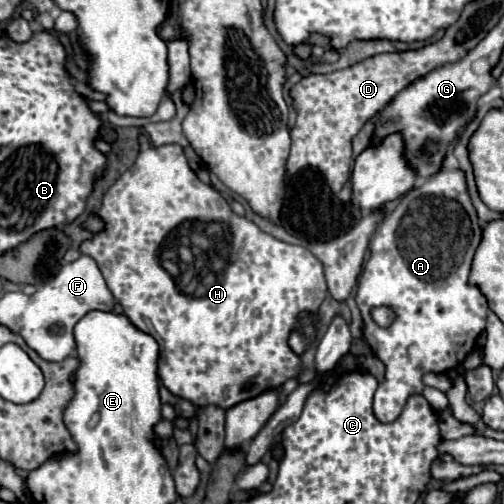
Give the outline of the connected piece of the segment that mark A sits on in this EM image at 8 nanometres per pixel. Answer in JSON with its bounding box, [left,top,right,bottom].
[356,169,488,423]

